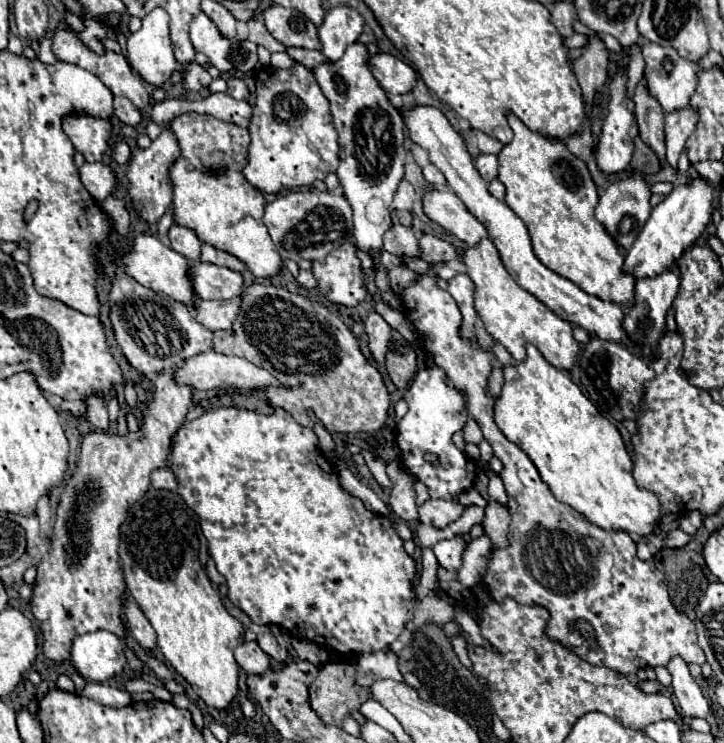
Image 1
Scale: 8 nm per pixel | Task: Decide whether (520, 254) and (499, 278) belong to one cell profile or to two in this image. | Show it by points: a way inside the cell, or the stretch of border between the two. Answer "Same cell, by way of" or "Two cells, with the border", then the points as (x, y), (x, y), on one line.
Two cells, with the border (488, 237), (495, 244), (501, 261), (509, 275), (523, 289), (529, 291), (531, 295), (535, 295), (547, 307)

